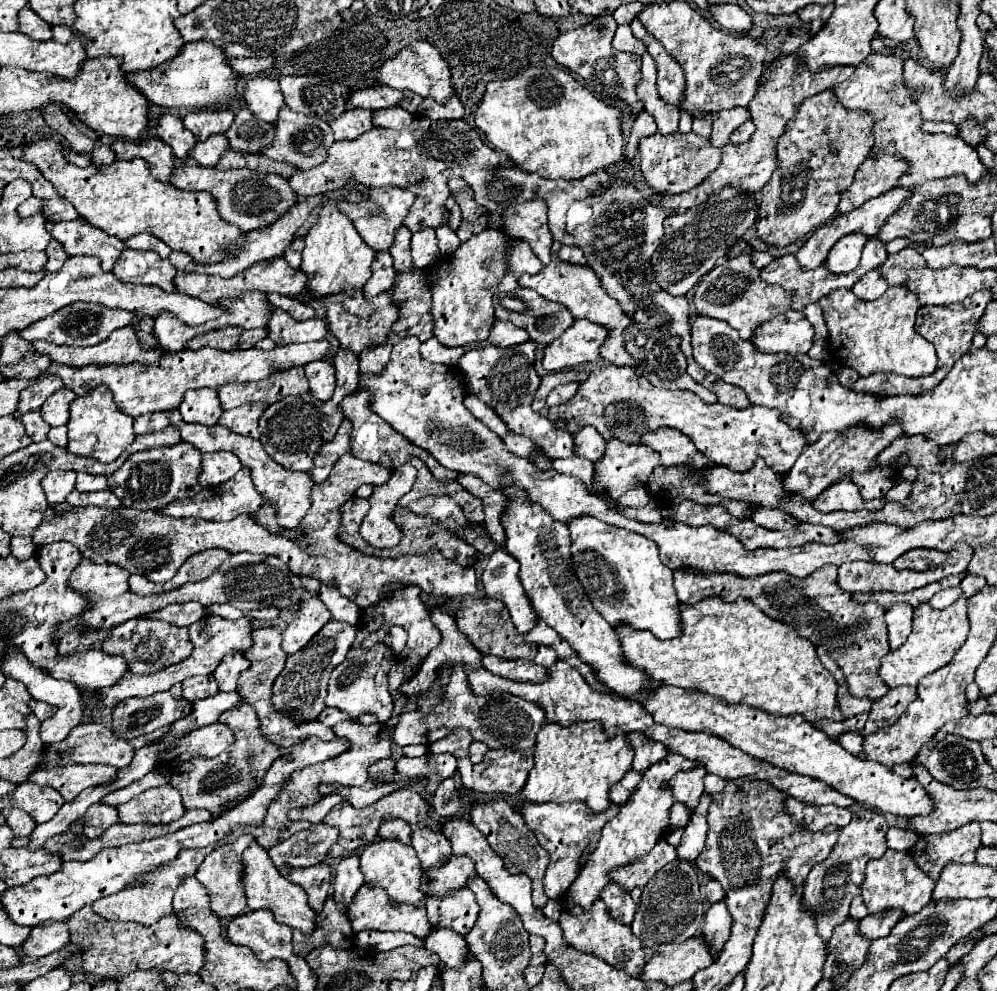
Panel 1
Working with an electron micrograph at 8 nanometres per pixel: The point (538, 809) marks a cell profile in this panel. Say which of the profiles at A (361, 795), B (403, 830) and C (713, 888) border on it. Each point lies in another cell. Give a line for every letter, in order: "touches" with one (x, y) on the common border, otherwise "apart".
A: apart
B: apart
C: apart

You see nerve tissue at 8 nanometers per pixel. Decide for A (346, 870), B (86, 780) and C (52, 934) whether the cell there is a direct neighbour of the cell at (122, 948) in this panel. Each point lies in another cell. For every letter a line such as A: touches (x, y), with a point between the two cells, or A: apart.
A: apart
B: apart
C: touches (68, 931)

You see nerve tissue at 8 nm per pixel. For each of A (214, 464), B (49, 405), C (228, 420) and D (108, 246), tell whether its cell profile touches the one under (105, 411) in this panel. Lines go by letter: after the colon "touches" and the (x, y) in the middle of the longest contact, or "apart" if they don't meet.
A: apart
B: touches (68, 410)
C: apart
D: apart

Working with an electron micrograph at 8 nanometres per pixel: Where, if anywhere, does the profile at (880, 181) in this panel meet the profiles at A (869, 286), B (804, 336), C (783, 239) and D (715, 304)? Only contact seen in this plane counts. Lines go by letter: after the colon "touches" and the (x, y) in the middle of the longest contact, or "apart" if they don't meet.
A: apart
B: apart
C: touches (851, 183)
D: apart

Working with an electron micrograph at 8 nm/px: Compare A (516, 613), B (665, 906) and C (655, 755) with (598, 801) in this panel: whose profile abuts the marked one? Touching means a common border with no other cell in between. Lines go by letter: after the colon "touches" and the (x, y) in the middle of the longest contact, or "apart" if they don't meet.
A: apart
B: apart
C: touches (630, 749)

